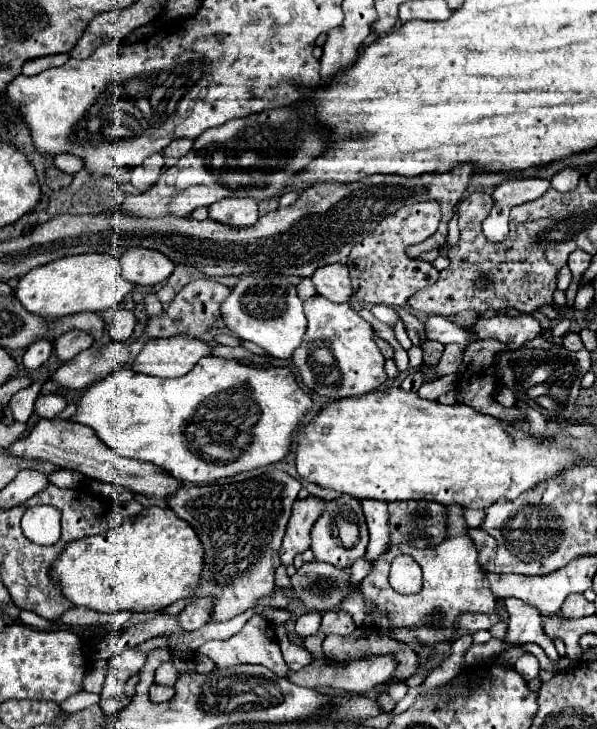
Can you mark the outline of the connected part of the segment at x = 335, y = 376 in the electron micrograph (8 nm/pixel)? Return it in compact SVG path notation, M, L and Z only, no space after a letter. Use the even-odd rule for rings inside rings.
M314 296L304 302L304 314L308 318L308 334L292 354L292 362L310 390L328 398L356 398L374 392L386 382L384 356L374 342L374 332L348 304L332 304L322 296Z

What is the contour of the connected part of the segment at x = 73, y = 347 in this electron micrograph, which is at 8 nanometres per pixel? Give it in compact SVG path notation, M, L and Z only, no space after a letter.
M72 330L72 332L66 332L64 336L60 336L56 342L54 342L54 352L60 360L72 360L74 356L78 356L82 350L90 348L94 342L94 338L88 334L88 332L80 332L80 330Z

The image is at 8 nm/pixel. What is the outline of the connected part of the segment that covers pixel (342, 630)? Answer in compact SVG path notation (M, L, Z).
M330 610L330 612L324 612L320 630L324 634L342 634L342 636L346 636L346 634L354 632L354 622L352 622L352 616L348 612Z

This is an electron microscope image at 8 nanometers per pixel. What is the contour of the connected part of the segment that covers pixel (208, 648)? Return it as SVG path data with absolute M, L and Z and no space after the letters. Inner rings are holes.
M254 614L244 624L244 628L238 634L234 634L232 638L228 638L228 640L210 640L204 646L200 646L198 652L204 654L204 656L208 656L210 660L214 660L218 668L228 668L228 666L236 666L236 664L260 664L260 666L270 668L276 676L286 676L288 674L286 662L282 660L280 646L276 642L274 628L272 628L270 620L266 620L260 614Z

